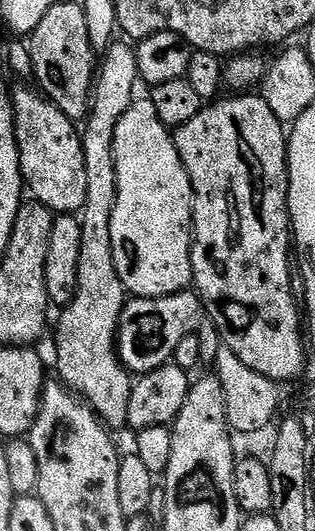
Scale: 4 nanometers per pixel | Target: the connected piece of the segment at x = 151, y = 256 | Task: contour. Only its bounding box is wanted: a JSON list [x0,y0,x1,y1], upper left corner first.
[110,98,192,297]

